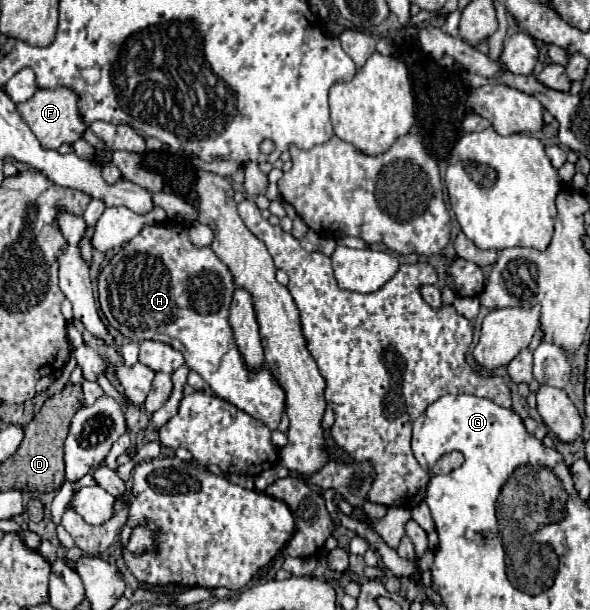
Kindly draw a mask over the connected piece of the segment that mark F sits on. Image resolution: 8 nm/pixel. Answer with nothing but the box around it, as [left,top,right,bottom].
[16,88,86,150]

